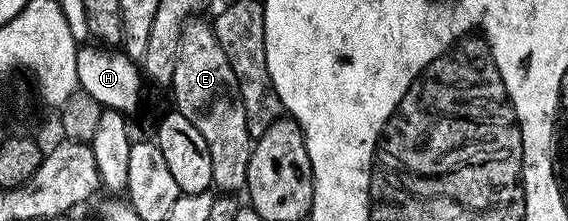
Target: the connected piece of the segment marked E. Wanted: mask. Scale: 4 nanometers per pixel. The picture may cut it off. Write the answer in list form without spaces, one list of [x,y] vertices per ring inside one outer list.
[[[195,17],[183,26],[169,91],[175,94],[174,110],[189,117],[189,121],[197,125],[201,137],[205,137],[205,145],[209,145],[212,184],[216,188],[219,186],[220,192],[239,193],[247,186],[253,136],[249,133],[245,105],[239,96],[233,65],[229,65],[229,57],[225,57],[225,49],[221,49],[217,41],[214,26],[201,20]]]

